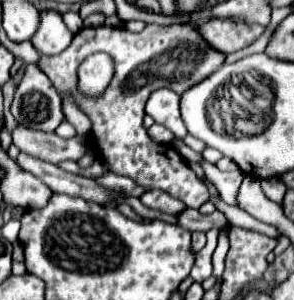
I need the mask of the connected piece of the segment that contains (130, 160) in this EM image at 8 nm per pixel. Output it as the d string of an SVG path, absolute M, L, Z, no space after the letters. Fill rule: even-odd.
M148 24L140 34L110 26L82 28L62 54L40 56L38 66L48 74L61 98L72 96L78 108L90 118L90 144L114 174L128 176L146 190L160 188L172 198L182 200L186 206L200 208L200 204L208 200L208 190L172 146L156 144L146 134L142 124L144 104L150 92L158 86L168 86L176 94L182 94L218 70L222 60L224 56L210 50L210 46L194 34L194 26ZM96 52L106 52L114 60L114 78L102 96L90 98L78 90L78 66Z

